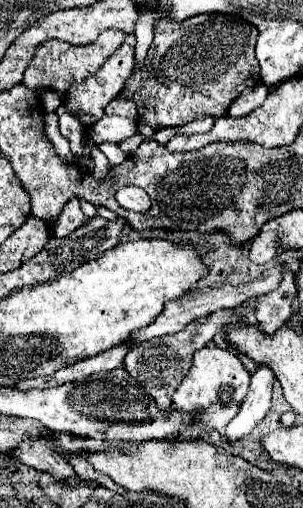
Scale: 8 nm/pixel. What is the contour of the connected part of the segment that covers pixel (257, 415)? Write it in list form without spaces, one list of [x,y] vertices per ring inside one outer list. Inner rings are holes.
[[[261,364],[255,370],[255,374],[251,376],[249,394],[247,394],[245,402],[241,404],[239,414],[221,432],[221,436],[227,442],[241,440],[241,438],[249,436],[255,430],[255,426],[267,416],[267,412],[271,410],[271,386],[273,386],[273,380],[275,380],[275,376],[269,370],[269,366]]]

